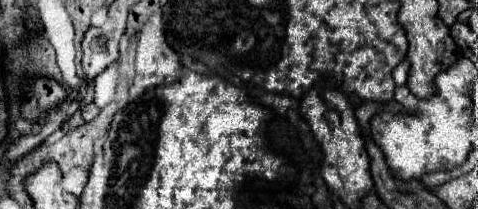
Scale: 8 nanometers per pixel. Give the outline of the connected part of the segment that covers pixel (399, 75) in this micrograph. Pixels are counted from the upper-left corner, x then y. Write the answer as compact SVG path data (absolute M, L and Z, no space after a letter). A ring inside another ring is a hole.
M405 59L397 66L397 69L393 71L393 80L396 86L402 86L407 82L407 74L409 72L409 62ZM400 66L400 69L398 69Z

